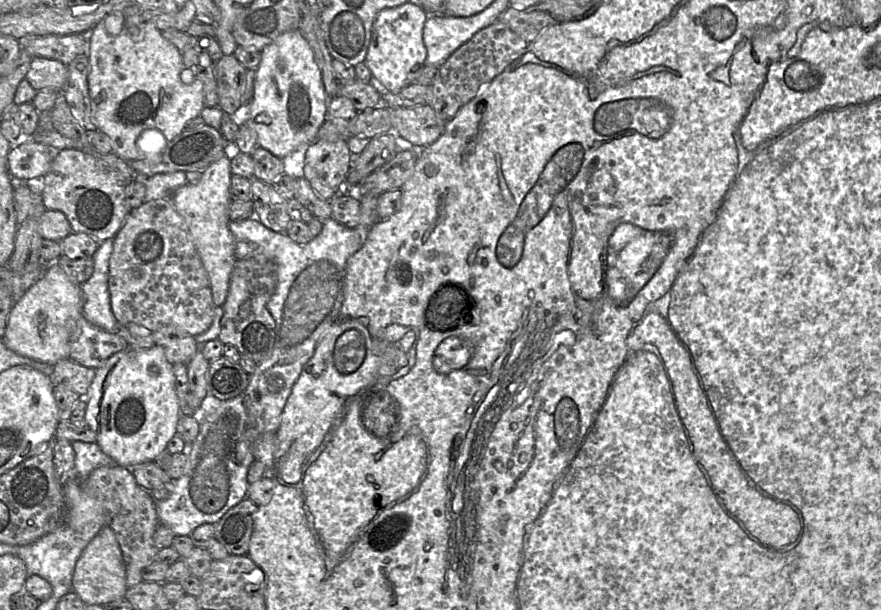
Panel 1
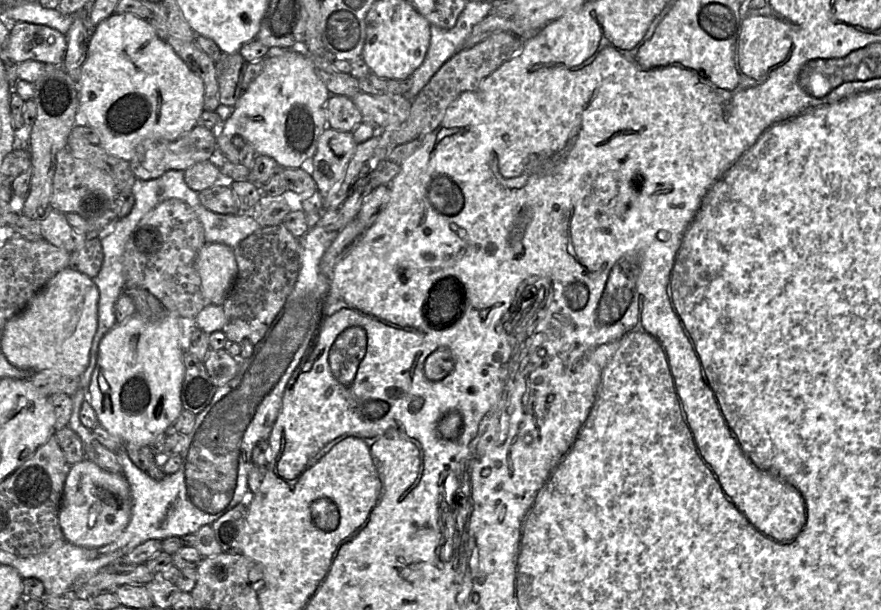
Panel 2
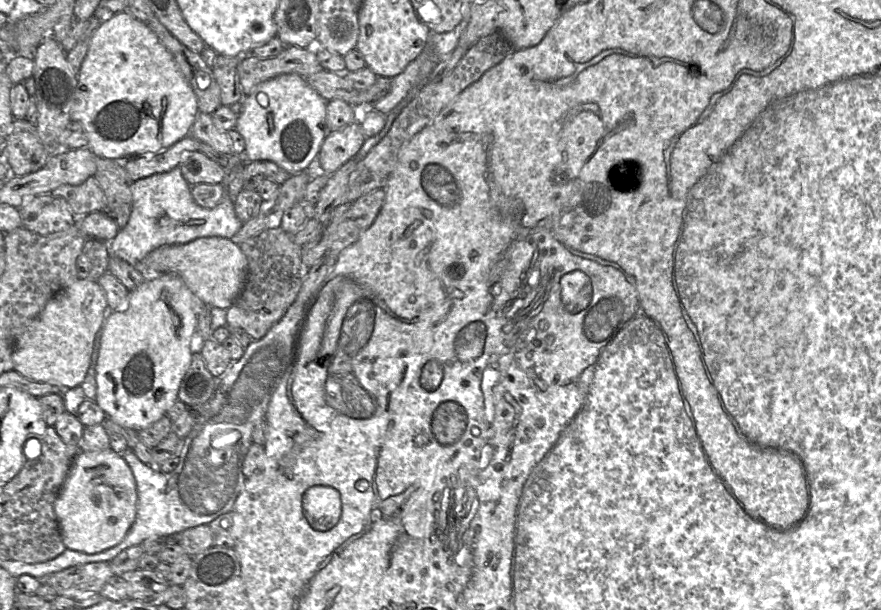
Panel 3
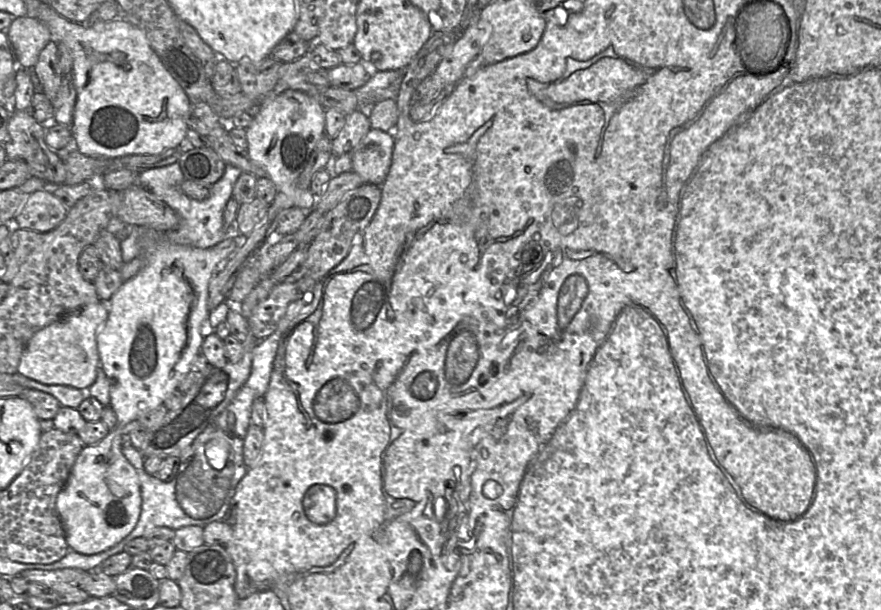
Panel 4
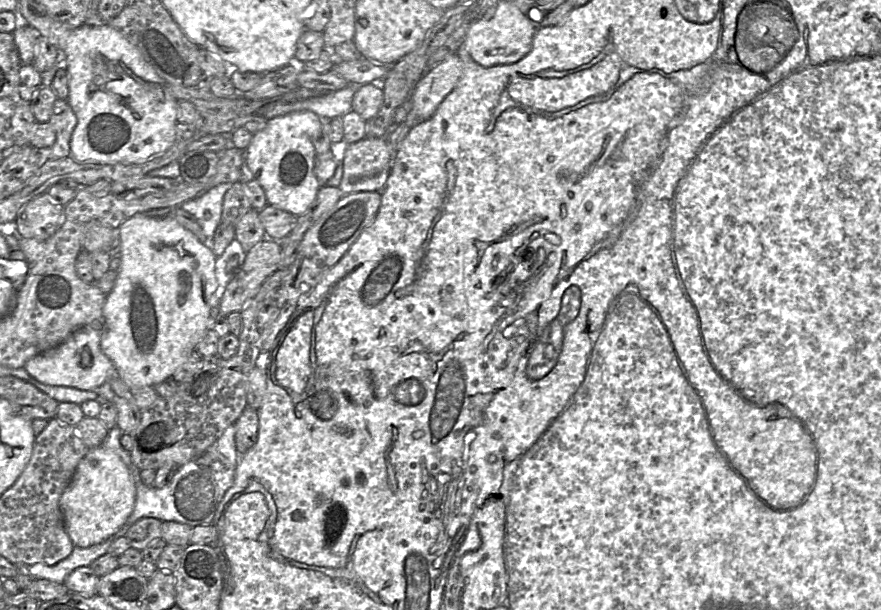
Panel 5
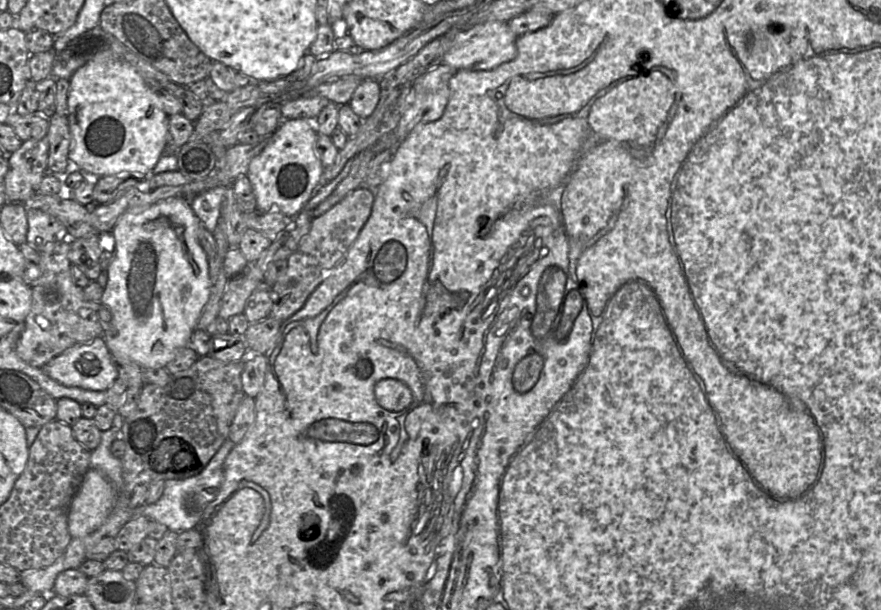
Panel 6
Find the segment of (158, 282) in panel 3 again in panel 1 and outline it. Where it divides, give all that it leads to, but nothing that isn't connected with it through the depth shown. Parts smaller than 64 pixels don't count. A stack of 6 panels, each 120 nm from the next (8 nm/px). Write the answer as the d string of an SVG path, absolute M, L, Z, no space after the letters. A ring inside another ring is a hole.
M157 344L147 349L127 348L109 357L96 369L86 400L86 423L97 433L96 443L105 454L123 467L154 461L178 430L180 406L173 364L167 360L163 348Z

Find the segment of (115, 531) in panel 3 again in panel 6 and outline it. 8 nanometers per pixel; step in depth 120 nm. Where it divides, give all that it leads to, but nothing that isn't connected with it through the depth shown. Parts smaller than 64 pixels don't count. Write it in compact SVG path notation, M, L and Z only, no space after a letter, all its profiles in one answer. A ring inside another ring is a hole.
M89 468L74 495L68 513L68 531L73 538L83 538L97 530L106 521L120 492L96 469Z

